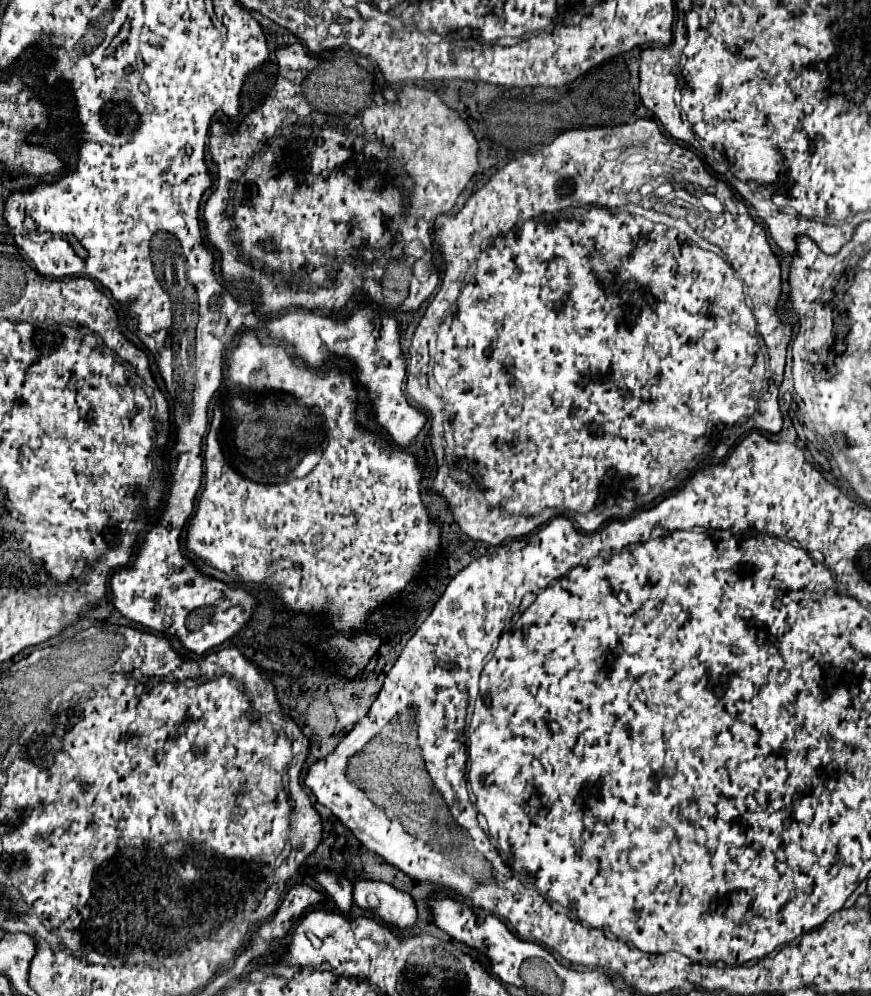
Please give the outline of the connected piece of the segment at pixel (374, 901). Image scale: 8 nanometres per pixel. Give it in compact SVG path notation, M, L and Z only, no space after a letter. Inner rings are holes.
M355 881L353 901L361 909L379 917L383 923L393 923L401 929L411 927L417 921L417 909L411 895L383 881Z

